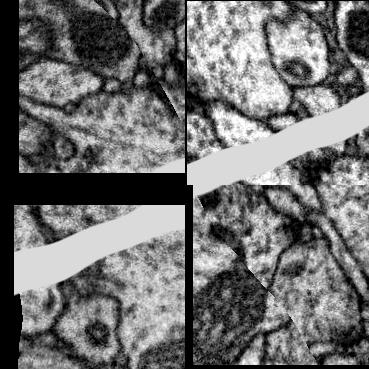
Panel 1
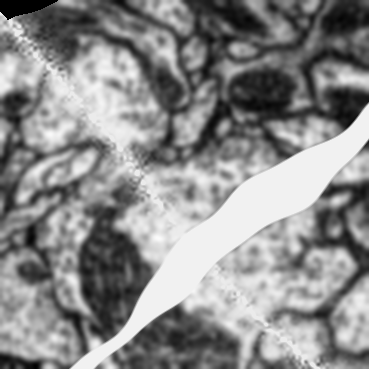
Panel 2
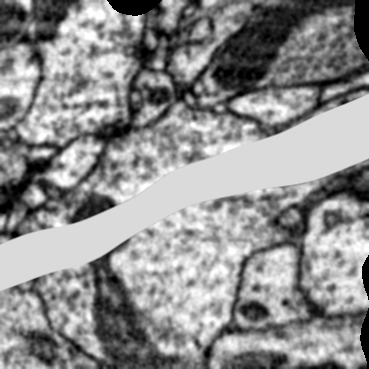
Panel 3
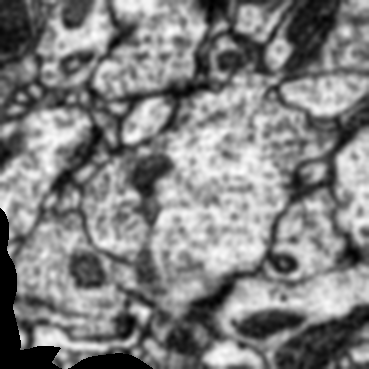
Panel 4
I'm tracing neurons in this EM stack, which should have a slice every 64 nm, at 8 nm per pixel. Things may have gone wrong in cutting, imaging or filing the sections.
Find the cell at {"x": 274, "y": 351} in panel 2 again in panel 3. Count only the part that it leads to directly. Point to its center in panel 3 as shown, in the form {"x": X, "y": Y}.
{"x": 269, "y": 295}

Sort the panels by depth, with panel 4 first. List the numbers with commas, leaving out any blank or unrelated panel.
4, 3, 1, 2

